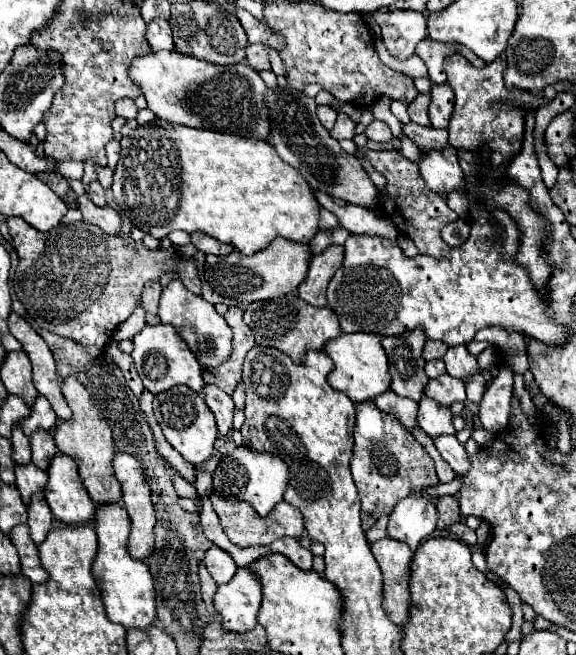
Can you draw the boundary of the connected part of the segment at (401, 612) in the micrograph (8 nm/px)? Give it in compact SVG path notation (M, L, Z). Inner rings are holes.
M391 537L371 543L371 553L383 571L383 609L395 625L403 625L409 615L409 565L413 551Z

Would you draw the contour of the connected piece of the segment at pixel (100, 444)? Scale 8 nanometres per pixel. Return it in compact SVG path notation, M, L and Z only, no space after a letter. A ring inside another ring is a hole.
M67 377L63 379L61 391L65 395L67 405L73 411L71 421L59 421L53 433L53 439L63 455L71 455L79 467L79 475L83 479L85 489L89 491L91 499L97 505L109 505L121 501L121 483L117 483L117 477L113 475L113 455L115 455L115 443L111 427L105 423L105 419L95 409L91 397L87 395L85 387L75 379Z

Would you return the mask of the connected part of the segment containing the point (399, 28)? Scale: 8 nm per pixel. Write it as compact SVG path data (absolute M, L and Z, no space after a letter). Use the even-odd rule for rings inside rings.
M379 11L375 21L381 27L387 51L401 61L409 59L415 51L415 45L427 37L425 15L417 11Z

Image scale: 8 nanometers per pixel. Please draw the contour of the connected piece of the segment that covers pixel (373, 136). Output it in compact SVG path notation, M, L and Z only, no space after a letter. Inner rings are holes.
M373 121L373 123L365 129L365 135L367 135L371 141L377 141L377 143L389 143L389 141L393 139L391 129L387 127L385 121Z

